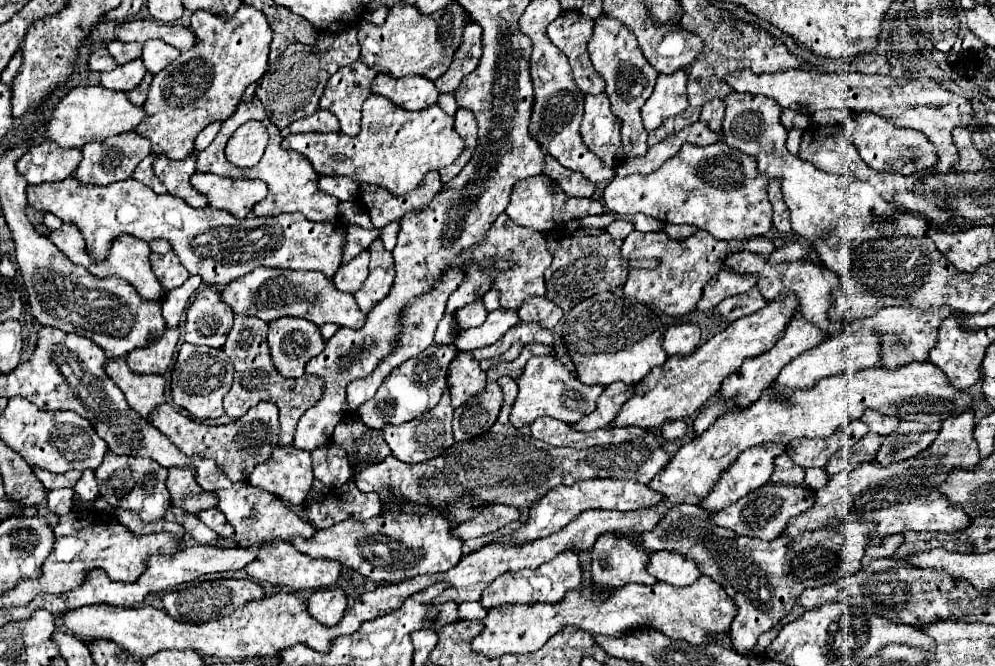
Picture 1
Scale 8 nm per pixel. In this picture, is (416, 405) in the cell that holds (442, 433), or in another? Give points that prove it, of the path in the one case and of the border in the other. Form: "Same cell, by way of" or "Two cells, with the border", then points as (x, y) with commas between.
Two cells, with the border (382, 430), (388, 425), (402, 425), (402, 423), (408, 423), (408, 421), (420, 418), (430, 409), (437, 407), (443, 394), (448, 390)

